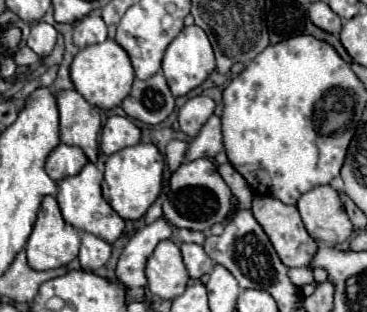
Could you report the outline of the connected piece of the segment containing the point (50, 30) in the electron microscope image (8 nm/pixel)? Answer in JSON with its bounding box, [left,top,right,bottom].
[27,21,57,57]

